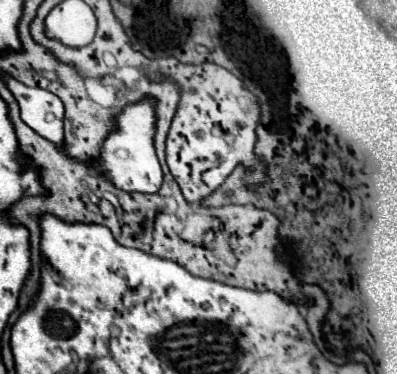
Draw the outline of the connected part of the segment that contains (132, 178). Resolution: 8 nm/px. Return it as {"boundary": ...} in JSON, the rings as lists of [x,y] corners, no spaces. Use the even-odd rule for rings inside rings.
{"boundary":[[[146,96],[138,102],[126,104],[122,112],[116,114],[116,128],[104,138],[100,146],[100,154],[94,160],[88,160],[86,166],[104,176],[112,186],[124,192],[140,192],[140,194],[156,194],[162,186],[162,168],[154,150],[154,134],[156,134],[156,104],[158,100]]]}

